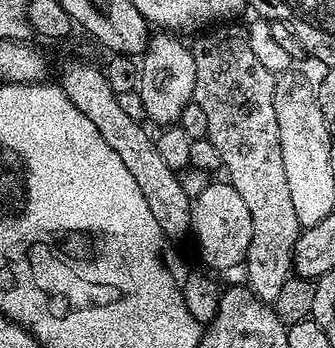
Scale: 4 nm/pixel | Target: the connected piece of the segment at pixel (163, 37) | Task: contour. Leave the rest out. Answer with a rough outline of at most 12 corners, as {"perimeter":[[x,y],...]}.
{"perimeter":[[149,38],[138,90],[149,124],[176,125],[193,102],[191,46]]}

